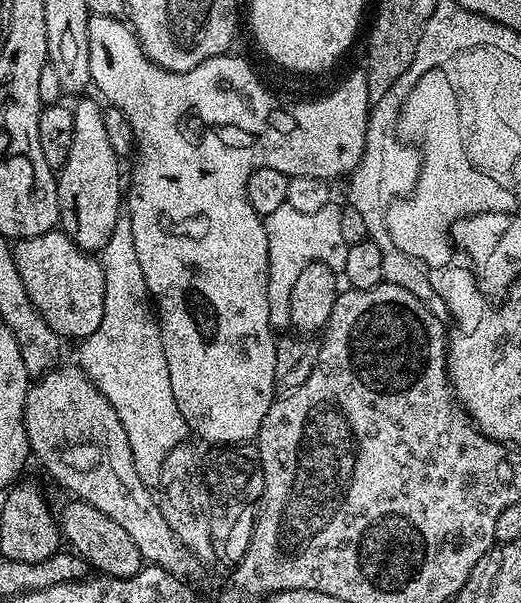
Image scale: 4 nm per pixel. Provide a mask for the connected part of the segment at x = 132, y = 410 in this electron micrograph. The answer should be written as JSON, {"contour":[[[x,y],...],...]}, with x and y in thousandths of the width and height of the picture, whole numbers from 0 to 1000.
{"contour":[[[244,357],[219,370],[211,396],[188,415],[188,431],[203,463],[196,536],[188,536],[180,556],[152,567],[150,605],[203,658],[211,675],[226,682],[226,695],[234,695],[234,708],[242,711],[242,728],[250,728],[265,794],[286,808],[299,808],[307,803],[319,755],[363,730],[365,713],[357,695],[349,695],[349,682],[342,682],[334,648],[326,648],[326,609],[319,609],[307,534],[284,489],[273,436],[265,436],[257,383]]]}

